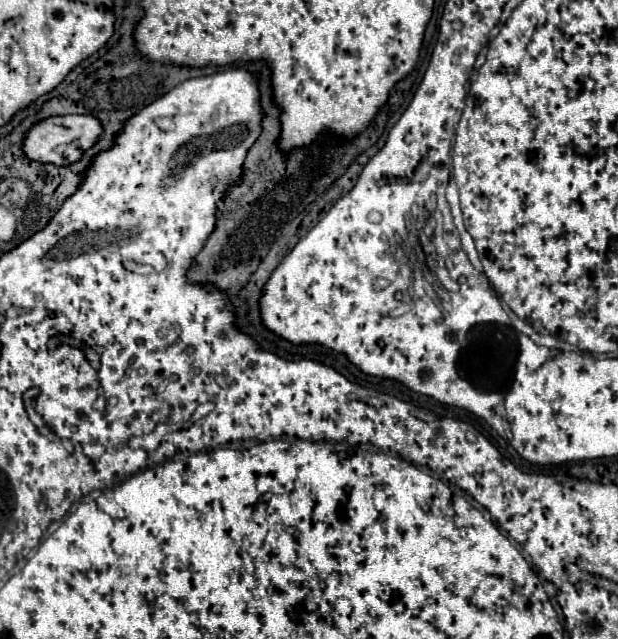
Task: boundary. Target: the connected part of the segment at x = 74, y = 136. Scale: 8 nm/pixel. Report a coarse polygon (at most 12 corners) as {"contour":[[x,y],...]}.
{"contour":[[93,115],[49,117],[23,151],[39,163],[77,163],[101,137]]}

